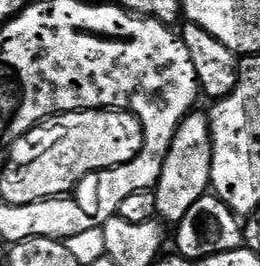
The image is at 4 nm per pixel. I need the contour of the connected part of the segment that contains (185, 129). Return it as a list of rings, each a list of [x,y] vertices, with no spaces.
[[[192,112],[181,120],[177,128],[177,136],[173,136],[173,144],[169,148],[169,156],[165,156],[165,168],[161,168],[161,180],[155,185],[155,199],[157,200],[156,215],[164,223],[174,224],[201,200],[211,190],[211,169],[213,168],[213,144],[211,143],[211,120],[206,113]]]

